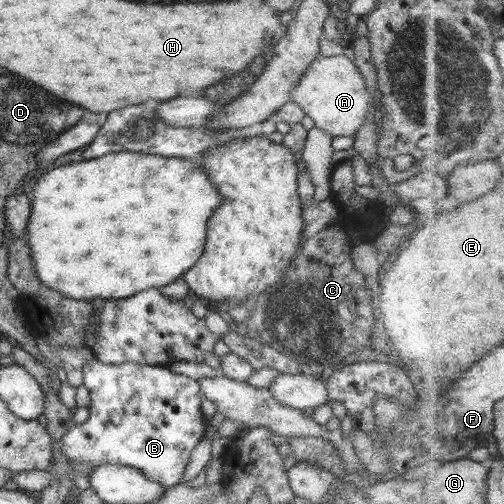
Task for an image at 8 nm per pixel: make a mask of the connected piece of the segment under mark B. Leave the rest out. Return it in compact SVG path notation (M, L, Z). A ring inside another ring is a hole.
M91 358L81 365L82 384L88 389L89 415L83 423L74 424L61 437L59 448L72 462L99 466L120 464L138 470L165 489L182 482L181 474L189 462L189 454L205 435L205 416L199 410L199 387L195 380L172 373L167 366L122 363L107 365Z

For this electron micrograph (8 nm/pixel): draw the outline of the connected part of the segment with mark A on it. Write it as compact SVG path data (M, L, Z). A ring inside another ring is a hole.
M317 55L309 66L302 72L299 80L289 89L288 95L290 101L297 104L301 108L305 116L308 116L313 122L314 126L320 128L321 132L329 133L332 138L334 136L353 136L359 126L363 124L369 112L373 100L371 95L367 93L363 77L357 71L355 65L345 55L335 55L324 57Z

